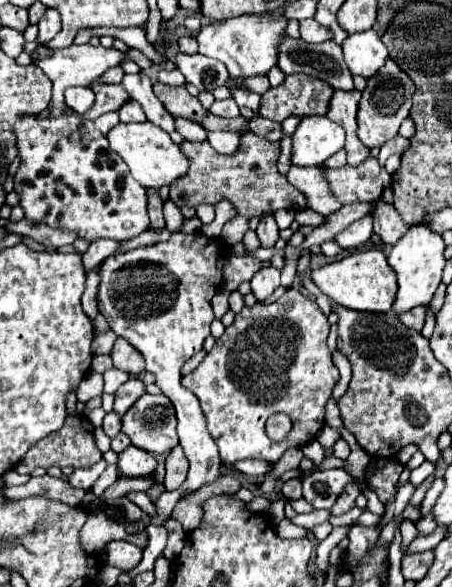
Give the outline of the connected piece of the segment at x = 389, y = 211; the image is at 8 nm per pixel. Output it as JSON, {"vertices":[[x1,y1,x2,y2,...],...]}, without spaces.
{"vertices":[[378,198,374,202,374,208,372,208,370,216,374,218,376,234,380,238,384,238,384,244,394,244,410,228,408,224,402,222,402,218,396,212,396,208,392,204,384,202,382,198]]}

